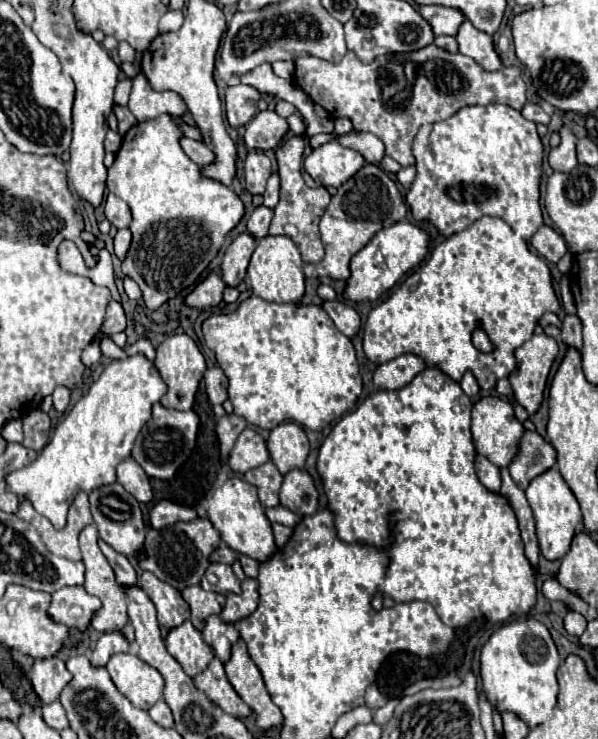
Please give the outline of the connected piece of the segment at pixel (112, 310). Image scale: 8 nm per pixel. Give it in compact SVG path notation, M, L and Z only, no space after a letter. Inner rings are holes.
M111 300L111 304L107 306L107 314L105 314L105 322L103 322L101 330L107 332L107 334L125 330L125 312L123 312L123 308L121 308L119 302Z

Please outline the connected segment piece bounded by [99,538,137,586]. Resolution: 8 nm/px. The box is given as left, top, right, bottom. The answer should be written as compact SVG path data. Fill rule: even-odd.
M99 538L99 548L101 548L101 552L105 554L107 562L111 564L111 568L113 568L113 572L115 572L115 576L117 576L117 582L119 582L121 586L123 586L123 584L137 584L137 574L135 574L131 562L129 562L123 554L115 552L115 550L113 550L111 546L107 546L101 538Z

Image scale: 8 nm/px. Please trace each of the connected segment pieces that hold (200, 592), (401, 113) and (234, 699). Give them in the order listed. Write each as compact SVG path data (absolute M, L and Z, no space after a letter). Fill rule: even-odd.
M189 586L183 592L183 600L191 608L191 622L197 630L205 628L205 622L211 614L219 614L225 604L225 596L217 592L205 592L201 586Z
M429 44L415 52L379 56L371 64L361 64L353 52L347 52L337 64L317 56L303 56L295 60L295 82L333 118L349 118L355 130L375 134L385 144L385 154L397 160L403 168L415 162L411 144L423 124L447 120L459 108L469 104L499 102L521 110L527 100L526 84L519 68L511 66L487 72L467 56L459 56L459 52L441 52L441 48L435 44ZM441 64L445 76L451 78L451 82L459 78L461 82L469 82L469 86L465 90L443 90ZM457 70L465 72L467 76L455 76Z
M213 658L211 664L193 678L193 682L195 682L195 688L207 694L223 712L237 718L251 714L251 708L239 698L239 694L229 684L223 670L223 662L219 658Z

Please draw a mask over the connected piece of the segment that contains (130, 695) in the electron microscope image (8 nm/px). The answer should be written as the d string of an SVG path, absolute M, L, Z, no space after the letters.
M115 654L105 668L117 690L141 710L149 710L163 696L163 676L135 654Z

